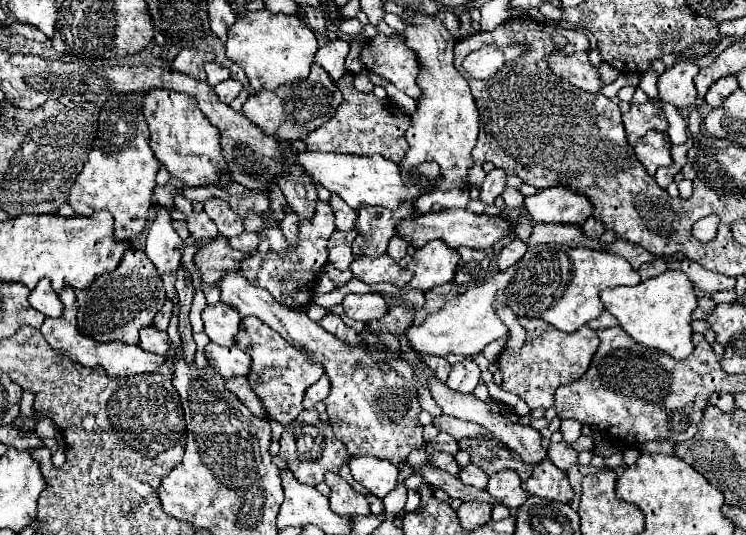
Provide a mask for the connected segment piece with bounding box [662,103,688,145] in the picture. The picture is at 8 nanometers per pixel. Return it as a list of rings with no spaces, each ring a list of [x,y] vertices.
[[[663,103],[662,111],[666,113],[666,119],[670,123],[668,135],[670,135],[672,143],[676,143],[676,145],[686,143],[688,135],[686,135],[686,121],[684,121],[684,117],[680,113],[676,113],[676,107],[672,107],[672,105],[667,103]]]

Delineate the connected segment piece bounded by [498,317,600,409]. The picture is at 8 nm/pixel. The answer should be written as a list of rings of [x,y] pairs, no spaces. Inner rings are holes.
[[[520,317],[520,325],[526,329],[526,343],[518,353],[502,351],[498,357],[500,371],[502,371],[502,389],[518,395],[530,409],[536,407],[552,407],[554,405],[554,391],[570,381],[582,377],[592,361],[592,355],[598,349],[598,335],[594,329],[584,325],[574,333],[558,331],[556,327],[548,325],[542,319],[528,319]]]

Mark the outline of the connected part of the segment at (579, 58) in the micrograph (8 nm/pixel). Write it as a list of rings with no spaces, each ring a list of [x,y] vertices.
[[[556,51],[554,55],[548,57],[550,69],[576,85],[578,89],[590,91],[590,93],[600,93],[604,87],[604,81],[600,79],[596,67],[588,61],[588,53],[574,53],[574,55],[564,55],[562,51]]]

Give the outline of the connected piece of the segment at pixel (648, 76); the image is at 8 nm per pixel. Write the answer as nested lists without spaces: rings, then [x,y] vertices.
[[[646,71],[640,75],[638,87],[640,87],[649,98],[659,99],[657,81],[659,75],[654,71]]]

